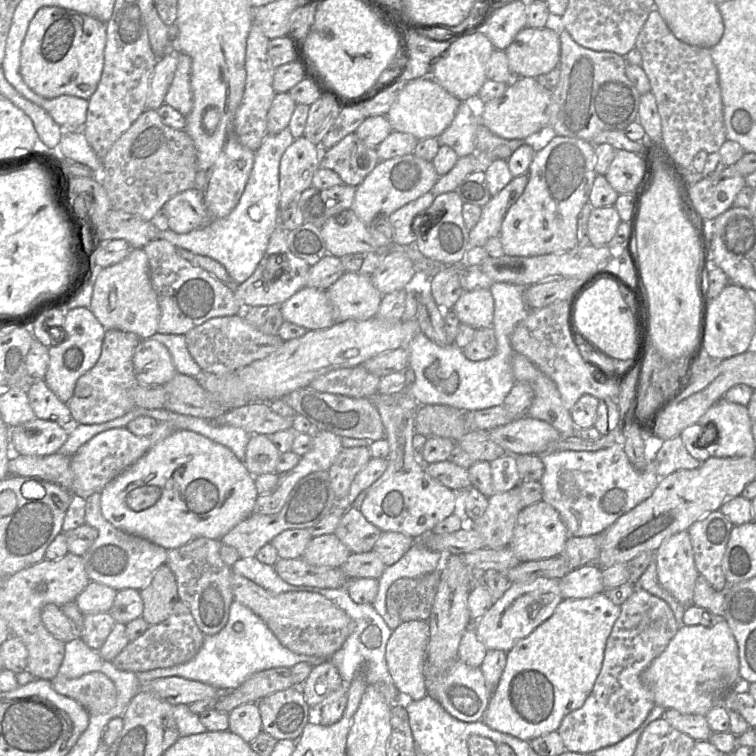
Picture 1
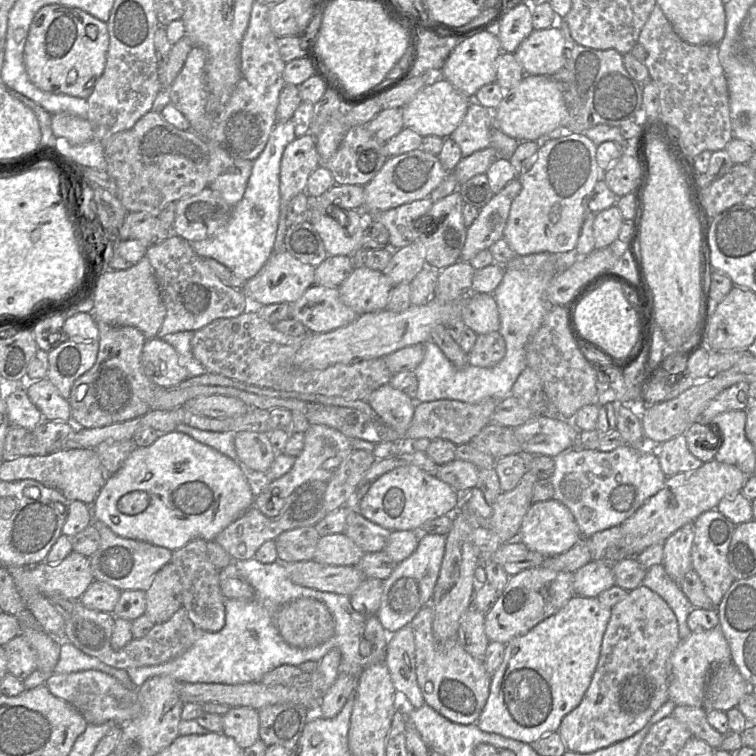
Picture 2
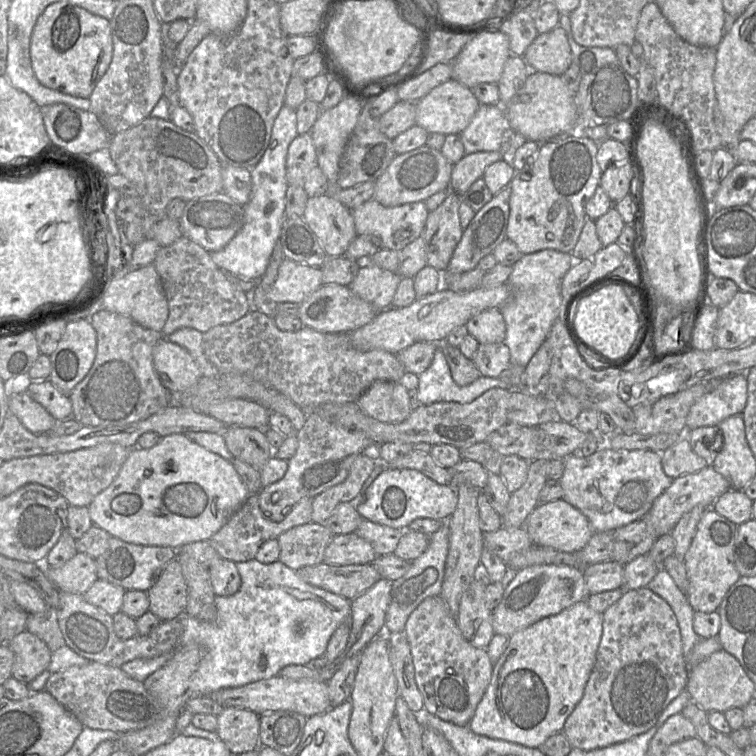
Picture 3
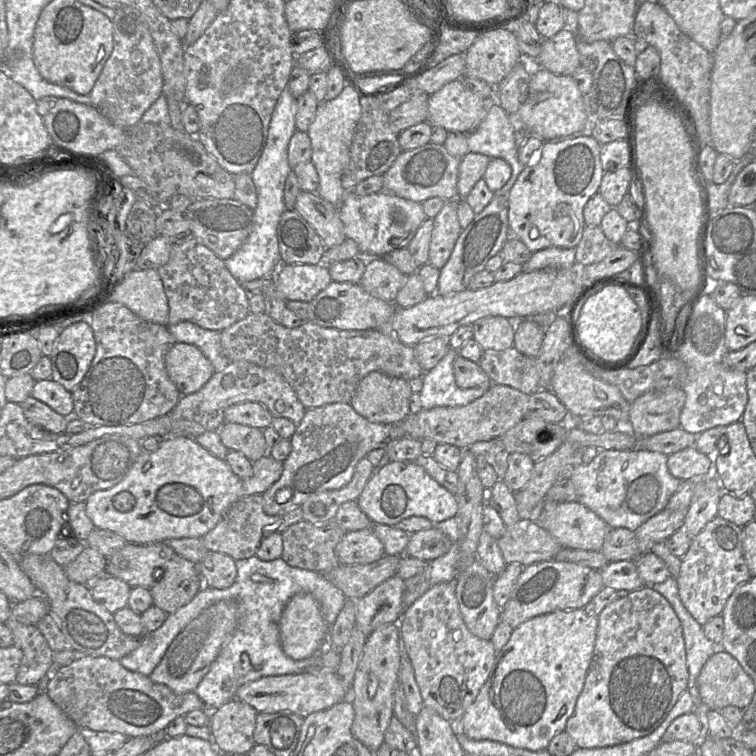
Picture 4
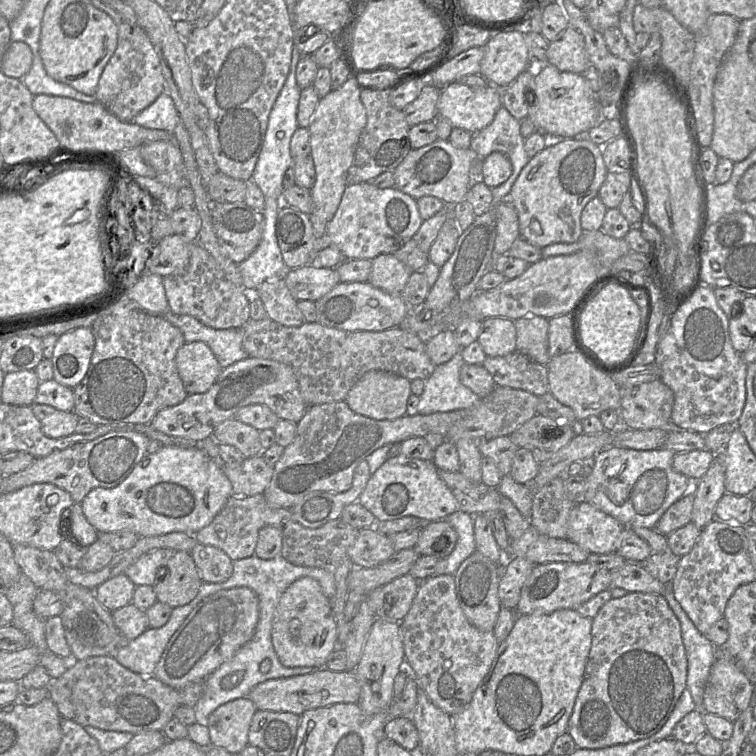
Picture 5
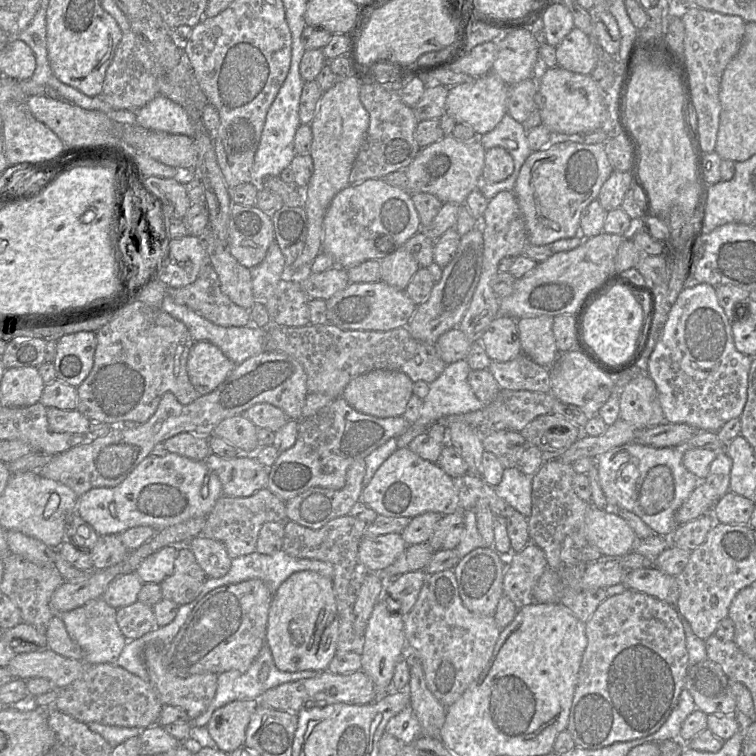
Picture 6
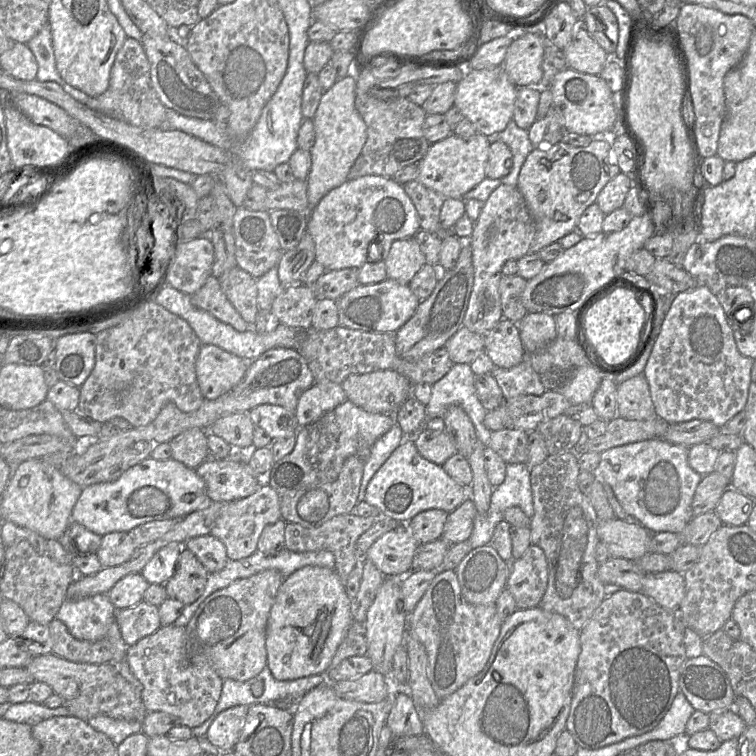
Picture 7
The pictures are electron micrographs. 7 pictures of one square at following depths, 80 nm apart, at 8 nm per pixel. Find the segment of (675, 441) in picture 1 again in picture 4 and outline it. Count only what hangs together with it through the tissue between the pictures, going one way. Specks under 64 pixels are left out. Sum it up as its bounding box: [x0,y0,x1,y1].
[667,446,712,481]

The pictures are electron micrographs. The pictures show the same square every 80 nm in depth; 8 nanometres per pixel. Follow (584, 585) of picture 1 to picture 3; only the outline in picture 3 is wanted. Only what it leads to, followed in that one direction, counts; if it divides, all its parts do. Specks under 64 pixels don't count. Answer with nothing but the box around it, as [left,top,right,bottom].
[582,562,624,595]

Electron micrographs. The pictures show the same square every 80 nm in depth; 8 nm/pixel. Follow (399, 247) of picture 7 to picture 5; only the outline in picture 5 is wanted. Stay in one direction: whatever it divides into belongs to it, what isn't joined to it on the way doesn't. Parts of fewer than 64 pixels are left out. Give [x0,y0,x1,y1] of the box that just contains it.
[368,254,412,295]

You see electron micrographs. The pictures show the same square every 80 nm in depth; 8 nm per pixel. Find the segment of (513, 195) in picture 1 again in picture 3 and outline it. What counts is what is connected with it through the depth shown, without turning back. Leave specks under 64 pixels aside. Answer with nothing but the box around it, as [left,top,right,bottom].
[447,187,511,274]

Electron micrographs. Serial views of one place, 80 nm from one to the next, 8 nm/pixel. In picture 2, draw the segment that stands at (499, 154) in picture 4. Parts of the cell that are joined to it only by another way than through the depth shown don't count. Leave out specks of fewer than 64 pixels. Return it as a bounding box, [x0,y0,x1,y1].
[449,97,495,157]

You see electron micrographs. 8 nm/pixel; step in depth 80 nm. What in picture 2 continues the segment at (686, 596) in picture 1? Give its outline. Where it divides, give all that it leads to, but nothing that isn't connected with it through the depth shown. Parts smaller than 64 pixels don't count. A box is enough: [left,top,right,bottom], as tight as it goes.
[662,523,694,586]

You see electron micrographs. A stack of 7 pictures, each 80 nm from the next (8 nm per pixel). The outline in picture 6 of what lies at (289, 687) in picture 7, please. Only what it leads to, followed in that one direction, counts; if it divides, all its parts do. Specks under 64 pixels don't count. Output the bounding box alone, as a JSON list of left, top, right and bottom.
[191,644,319,727]

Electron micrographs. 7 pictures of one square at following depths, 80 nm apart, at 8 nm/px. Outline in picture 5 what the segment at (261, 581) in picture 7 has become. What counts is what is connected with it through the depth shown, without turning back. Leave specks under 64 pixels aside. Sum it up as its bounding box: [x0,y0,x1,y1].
[153,588,259,690]

